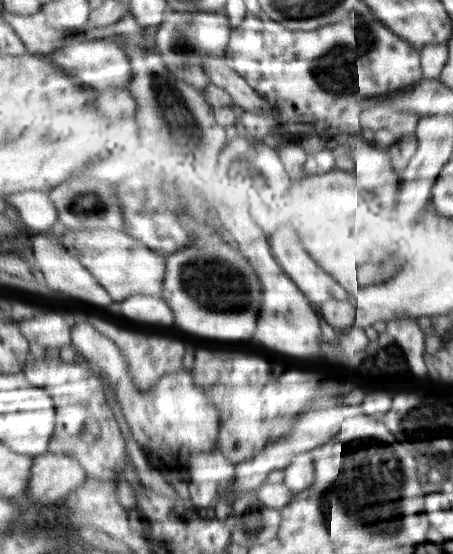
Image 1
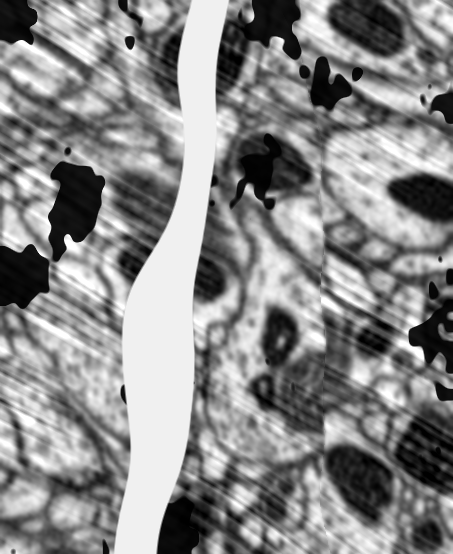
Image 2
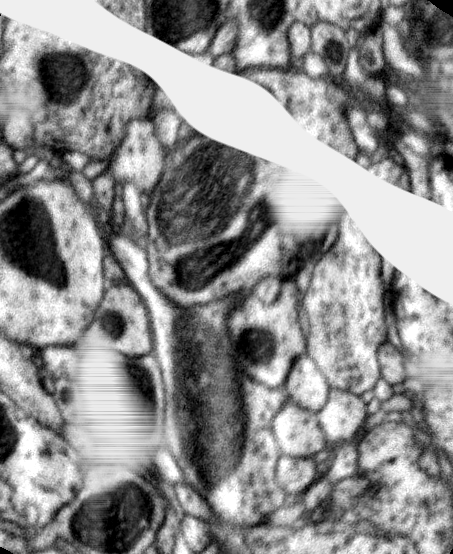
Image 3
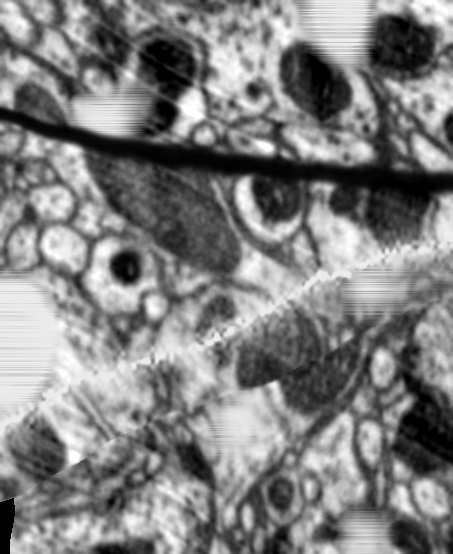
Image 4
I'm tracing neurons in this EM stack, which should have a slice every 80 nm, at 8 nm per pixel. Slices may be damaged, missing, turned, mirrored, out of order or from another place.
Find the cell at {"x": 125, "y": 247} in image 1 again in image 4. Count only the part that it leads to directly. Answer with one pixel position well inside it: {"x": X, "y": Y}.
{"x": 54, "y": 204}

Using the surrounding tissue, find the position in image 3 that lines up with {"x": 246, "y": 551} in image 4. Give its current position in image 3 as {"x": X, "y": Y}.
{"x": 384, "y": 38}

